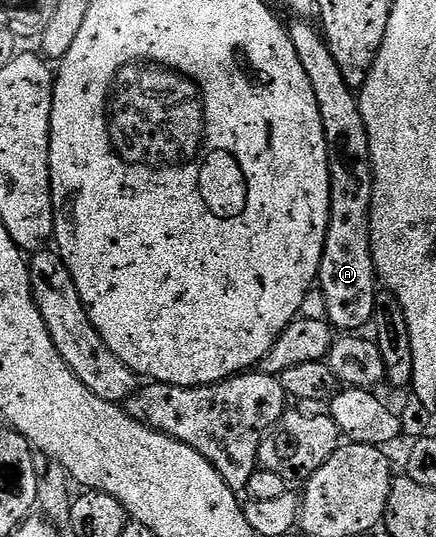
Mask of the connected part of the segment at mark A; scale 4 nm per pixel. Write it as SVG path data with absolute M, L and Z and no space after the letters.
M295 19L288 31L292 46L300 57L300 66L312 82L316 93L316 106L320 106L320 122L324 122L324 138L328 146L330 171L330 221L324 238L324 254L316 281L322 287L322 300L326 303L325 319L335 329L354 334L374 319L376 273L370 249L370 198L374 185L374 172L370 168L370 147L364 118L358 109L358 97L344 82L336 58L326 44L326 37L305 19Z

